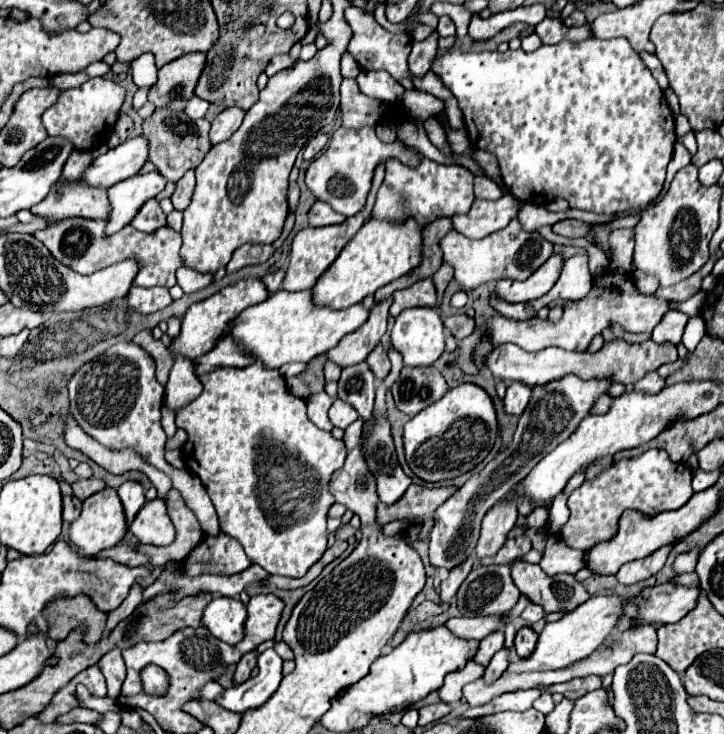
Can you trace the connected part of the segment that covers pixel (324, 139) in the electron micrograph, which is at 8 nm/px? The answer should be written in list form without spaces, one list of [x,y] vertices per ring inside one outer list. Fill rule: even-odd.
[[[317,132],[308,140],[305,145],[303,157],[306,160],[312,160],[312,158],[316,158],[322,150],[324,150],[324,146],[328,144],[328,134]]]

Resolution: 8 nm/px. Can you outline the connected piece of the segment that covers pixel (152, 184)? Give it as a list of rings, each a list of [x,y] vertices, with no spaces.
[[[152,170],[148,174],[136,174],[132,178],[126,178],[112,188],[108,188],[110,202],[112,202],[112,212],[108,218],[106,234],[118,232],[122,226],[130,224],[130,218],[134,218],[136,210],[150,198],[154,198],[164,186],[166,178],[158,172]]]

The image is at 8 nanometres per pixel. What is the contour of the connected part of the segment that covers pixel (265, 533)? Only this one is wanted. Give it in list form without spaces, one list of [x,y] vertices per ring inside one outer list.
[[[264,366],[220,368],[202,374],[200,380],[204,392],[176,414],[176,426],[188,432],[188,440],[182,448],[186,466],[194,470],[206,486],[216,506],[220,528],[244,546],[254,564],[260,564],[268,574],[304,576],[326,552],[326,512],[330,504],[334,504],[328,492],[328,480],[330,474],[344,464],[348,452],[344,442],[308,420],[306,402],[290,394],[278,370],[266,370]]]

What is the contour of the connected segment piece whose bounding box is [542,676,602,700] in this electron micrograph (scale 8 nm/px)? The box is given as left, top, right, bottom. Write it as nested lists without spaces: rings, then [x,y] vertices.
[[[586,676],[586,678],[574,678],[570,682],[562,682],[562,684],[552,684],[552,686],[546,686],[542,690],[548,690],[550,694],[554,692],[560,692],[564,694],[566,698],[570,700],[578,700],[582,694],[588,694],[596,688],[602,688],[602,678],[600,676]]]

